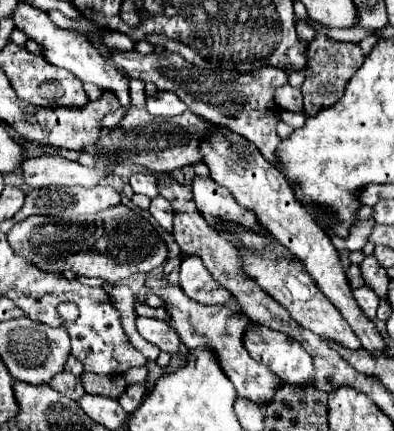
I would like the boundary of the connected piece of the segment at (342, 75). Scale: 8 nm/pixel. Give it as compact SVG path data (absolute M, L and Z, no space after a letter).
M317 33L315 39L309 43L307 55L309 55L309 65L305 69L307 77L305 77L305 83L303 83L301 89L313 89L313 97L309 93L309 97L305 97L305 101L307 101L305 105L309 105L307 115L311 115L311 113L317 115L321 109L327 109L327 107L335 105L343 97L345 85L351 81L355 71L363 65L365 53L359 47L359 43L339 43L339 41L329 39L323 33Z

